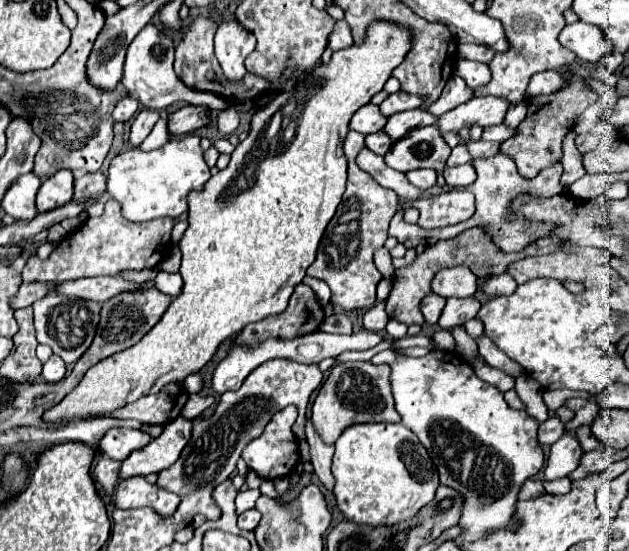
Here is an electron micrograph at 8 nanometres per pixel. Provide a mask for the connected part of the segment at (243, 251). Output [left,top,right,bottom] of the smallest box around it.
[45,19,411,423]

